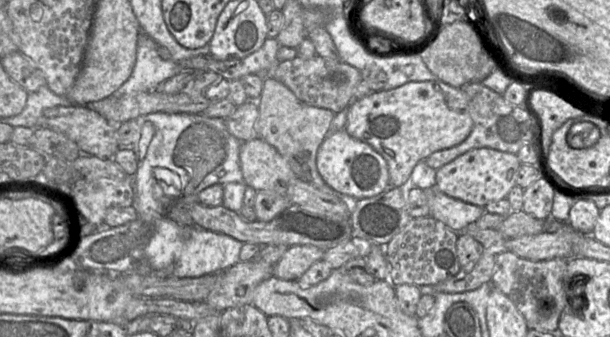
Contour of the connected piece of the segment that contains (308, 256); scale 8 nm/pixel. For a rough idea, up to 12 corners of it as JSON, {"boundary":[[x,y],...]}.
{"boundary":[[288,247],[274,265],[273,276],[297,281],[323,249]]}

